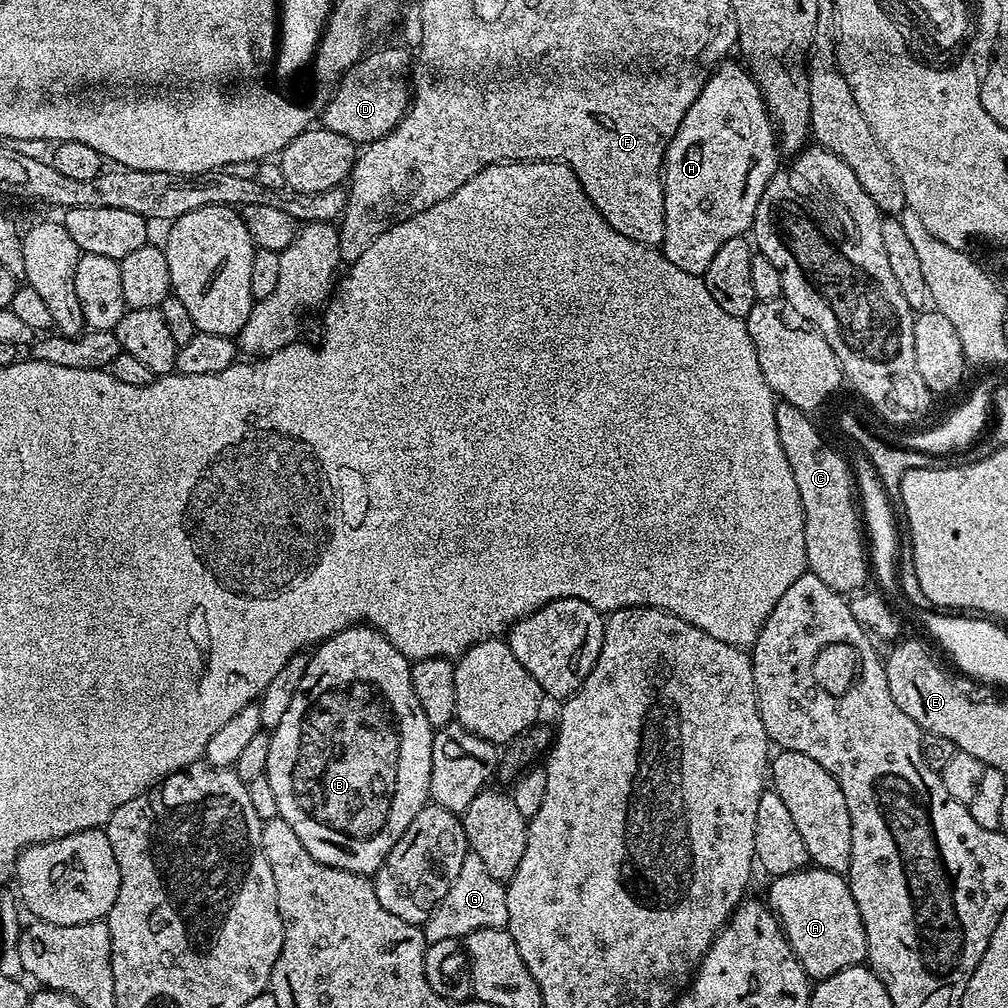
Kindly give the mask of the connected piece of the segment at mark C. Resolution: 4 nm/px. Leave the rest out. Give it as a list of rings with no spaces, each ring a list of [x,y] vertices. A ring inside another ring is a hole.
[[[777,403],[776,413],[774,414],[774,422],[778,426],[778,442],[782,442],[782,454],[786,454],[786,462],[790,462],[790,470],[794,474],[794,482],[798,486],[798,494],[802,498],[802,510],[804,511],[804,533],[806,534],[806,562],[808,563],[807,571],[813,572],[818,578],[822,578],[822,582],[826,582],[826,586],[830,586],[834,591],[841,594],[856,594],[865,587],[864,584],[868,580],[868,568],[870,572],[870,556],[866,551],[866,532],[862,527],[862,512],[858,507],[858,496],[854,491],[854,472],[848,469],[848,464],[824,441],[824,436],[818,429],[812,425],[813,417],[809,413],[798,410],[798,406],[790,406],[789,404]]]

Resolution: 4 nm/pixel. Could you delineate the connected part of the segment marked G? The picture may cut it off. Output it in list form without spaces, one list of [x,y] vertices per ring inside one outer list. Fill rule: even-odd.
[[[468,855],[462,862],[462,870],[458,878],[454,878],[454,886],[446,890],[446,898],[432,911],[432,917],[422,926],[424,939],[428,944],[460,940],[469,936],[474,930],[483,928],[507,928],[508,915],[506,914],[506,888],[503,883],[490,878],[482,858]]]

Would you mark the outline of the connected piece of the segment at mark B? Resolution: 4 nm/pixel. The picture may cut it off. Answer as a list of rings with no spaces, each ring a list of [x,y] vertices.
[[[353,626],[323,640],[321,644],[315,645],[314,651],[308,656],[306,674],[302,674],[302,682],[298,682],[298,690],[294,690],[294,698],[290,698],[290,706],[286,706],[282,722],[278,722],[278,726],[270,732],[270,758],[266,775],[278,802],[279,819],[290,822],[290,827],[294,829],[294,834],[298,834],[302,846],[306,846],[306,850],[310,850],[310,854],[318,862],[334,866],[338,870],[375,877],[386,862],[390,850],[394,850],[398,838],[406,834],[410,822],[414,822],[417,814],[429,803],[433,735],[432,724],[426,714],[422,714],[422,706],[418,706],[418,698],[414,694],[412,664],[382,632],[371,626]]]

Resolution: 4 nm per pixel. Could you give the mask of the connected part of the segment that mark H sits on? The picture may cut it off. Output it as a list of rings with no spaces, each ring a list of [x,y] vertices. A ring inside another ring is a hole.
[[[724,62],[709,75],[664,151],[666,234],[662,251],[678,270],[703,277],[718,246],[751,229],[762,190],[778,167],[778,133],[743,63]]]

